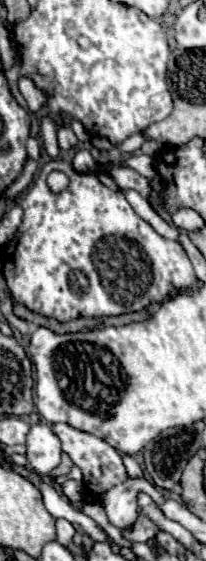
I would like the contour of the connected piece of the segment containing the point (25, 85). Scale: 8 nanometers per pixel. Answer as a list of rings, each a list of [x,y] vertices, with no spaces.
[[[20,77],[18,85],[20,85],[20,93],[22,93],[22,97],[26,99],[30,111],[32,111],[32,113],[40,111],[40,109],[44,107],[44,103],[46,103],[46,93],[44,93],[42,89],[38,89],[38,87],[34,85],[34,81],[30,81],[28,77]]]

